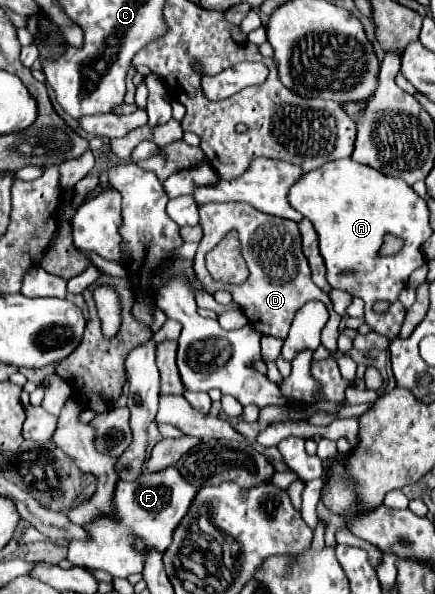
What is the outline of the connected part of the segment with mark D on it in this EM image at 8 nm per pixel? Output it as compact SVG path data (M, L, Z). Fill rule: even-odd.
M204 203L204 205L200 205L200 227L202 227L204 237L194 255L194 271L202 285L224 285L224 289L232 295L234 303L238 303L242 307L250 325L260 335L274 335L280 339L286 337L286 333L290 329L290 321L294 319L294 313L304 303L322 301L330 315L328 323L322 329L322 345L328 351L336 351L340 315L332 309L330 297L326 293L322 293L322 289L318 289L310 279L310 267L302 253L300 231L294 221L266 215L266 213L250 207L248 203ZM230 231L238 233L240 253L250 269L250 277L240 287L214 281L204 265L206 253L212 251Z

